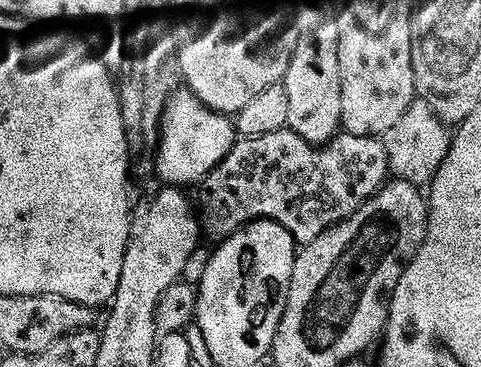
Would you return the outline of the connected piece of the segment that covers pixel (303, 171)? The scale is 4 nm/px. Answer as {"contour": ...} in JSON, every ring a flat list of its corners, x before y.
{"contour":[[278,129,268,135,258,137,243,137,235,141,233,150,227,156,227,163,244,170,250,164,264,162,264,176,246,174,242,180,236,178,229,188,216,189,207,200,204,210,200,212,201,237,210,246,223,244,241,231,242,227,248,226,261,219,271,220,284,226,292,234,295,243,301,247,307,247,314,241,318,241,324,232,344,219,344,213,340,208,340,202,344,200,344,190,348,175,355,173,357,164,365,146,365,139,356,136,340,136,331,144,315,147,304,140,298,133,291,129]]}

